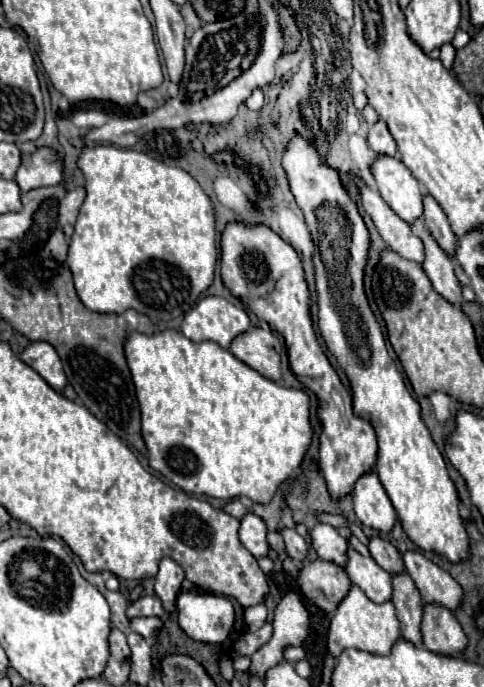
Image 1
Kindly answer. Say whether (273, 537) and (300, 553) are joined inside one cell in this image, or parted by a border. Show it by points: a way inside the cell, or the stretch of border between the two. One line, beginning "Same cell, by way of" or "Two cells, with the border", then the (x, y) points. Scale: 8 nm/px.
Two cells, with the border (278, 531), (282, 535), (285, 544), (285, 549), (288, 553), (288, 557)

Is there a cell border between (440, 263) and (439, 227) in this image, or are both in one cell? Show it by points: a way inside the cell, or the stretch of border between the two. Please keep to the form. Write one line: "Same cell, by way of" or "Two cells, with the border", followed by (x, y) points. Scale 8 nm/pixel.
Two cells, with the border (423, 219), (425, 227), (430, 231), (438, 246), (450, 258), (455, 259)

